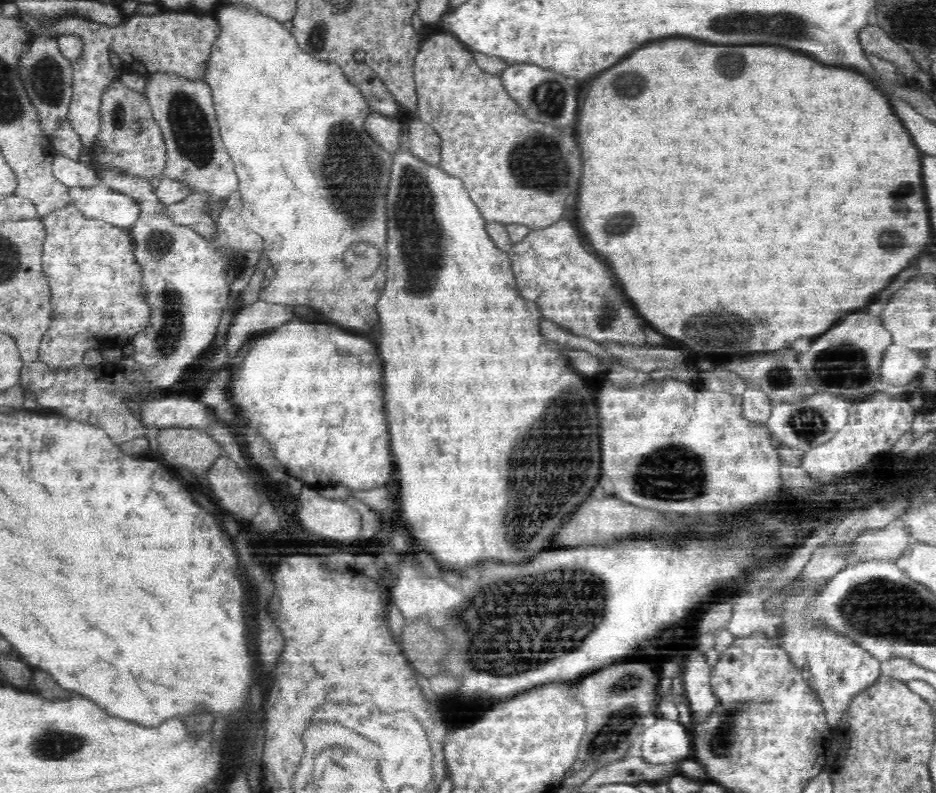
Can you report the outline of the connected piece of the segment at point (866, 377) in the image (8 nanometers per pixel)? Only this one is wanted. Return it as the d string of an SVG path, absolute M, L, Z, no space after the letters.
M850 314L826 334L822 334L818 340L813 340L810 349L798 356L798 367L808 376L810 384L818 394L840 396L856 404L864 401L864 394L860 396L860 392L848 390L858 390L874 378L876 382L881 380L880 367L883 366L884 354L892 344L892 335L882 327L880 317Z

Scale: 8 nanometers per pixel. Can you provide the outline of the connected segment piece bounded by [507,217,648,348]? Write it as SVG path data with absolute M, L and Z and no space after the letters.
M563 217L547 227L531 230L524 240L513 243L507 253L520 296L538 302L548 322L594 342L648 348L644 322L636 320L636 310L618 292L610 266L588 252L574 222Z

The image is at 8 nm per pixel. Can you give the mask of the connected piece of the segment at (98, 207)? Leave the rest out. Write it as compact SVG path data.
M106 184L94 188L69 188L68 196L78 210L88 218L98 218L114 226L130 229L141 213L141 204L124 192L110 189Z

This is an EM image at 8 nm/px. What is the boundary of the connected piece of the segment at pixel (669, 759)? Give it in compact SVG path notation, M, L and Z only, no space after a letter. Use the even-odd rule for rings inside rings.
M660 717L648 722L641 732L641 736L641 757L650 764L669 764L673 766L674 760L683 760L690 754L690 747L693 744L693 735L684 729L679 722L668 720L666 717Z

